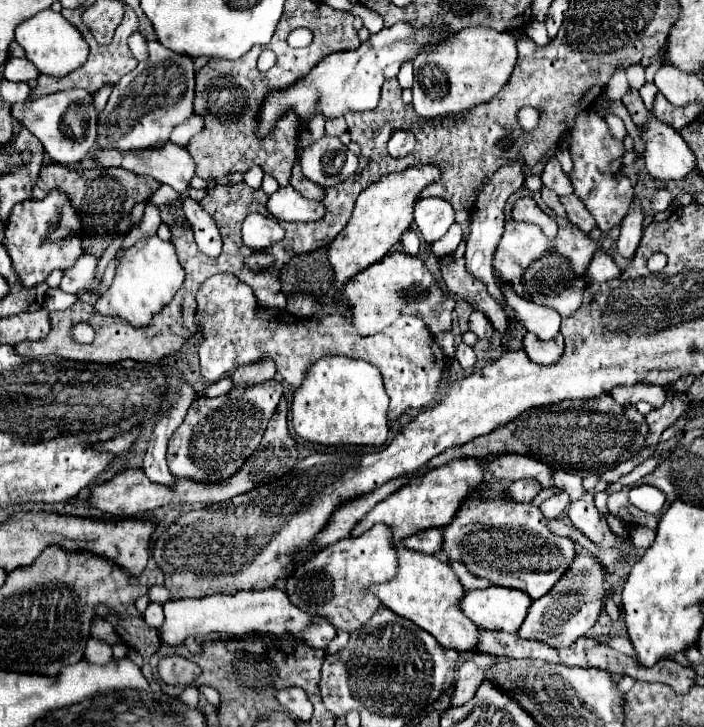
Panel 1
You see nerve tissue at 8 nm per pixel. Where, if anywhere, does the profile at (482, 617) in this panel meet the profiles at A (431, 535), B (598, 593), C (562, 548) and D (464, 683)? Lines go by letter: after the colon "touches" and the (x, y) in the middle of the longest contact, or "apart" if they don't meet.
A: apart
B: touches (525, 617)
C: touches (513, 588)
D: apart

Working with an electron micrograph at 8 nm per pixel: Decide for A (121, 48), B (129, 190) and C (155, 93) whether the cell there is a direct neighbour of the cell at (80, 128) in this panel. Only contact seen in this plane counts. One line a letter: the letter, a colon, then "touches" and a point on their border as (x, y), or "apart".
A: touches (62, 90)
B: touches (62, 164)
C: touches (96, 130)

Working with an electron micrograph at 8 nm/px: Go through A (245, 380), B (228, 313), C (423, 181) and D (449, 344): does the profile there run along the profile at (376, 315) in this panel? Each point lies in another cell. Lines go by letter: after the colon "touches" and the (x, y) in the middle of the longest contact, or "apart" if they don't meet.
A: apart
B: touches (389, 325)
C: touches (369, 267)
D: touches (442, 330)

